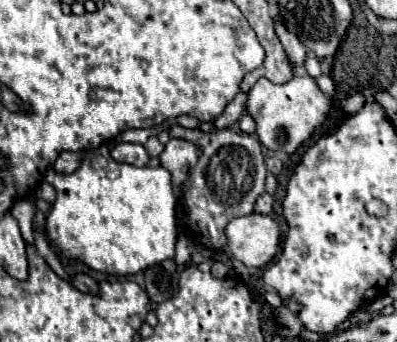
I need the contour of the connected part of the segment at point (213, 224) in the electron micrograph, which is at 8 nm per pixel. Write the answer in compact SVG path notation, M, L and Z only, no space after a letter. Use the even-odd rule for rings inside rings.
M179 125L171 127L171 137L181 137L195 141L203 153L199 163L189 173L189 179L183 187L184 203L188 209L189 231L191 237L205 247L225 249L227 237L225 227L233 217L251 215L255 209L255 201L261 193L265 193L267 167L261 151L261 143L247 133L235 133L231 129L199 133L199 129L183 129ZM201 137L201 143L199 143ZM223 233L223 241L221 241Z

